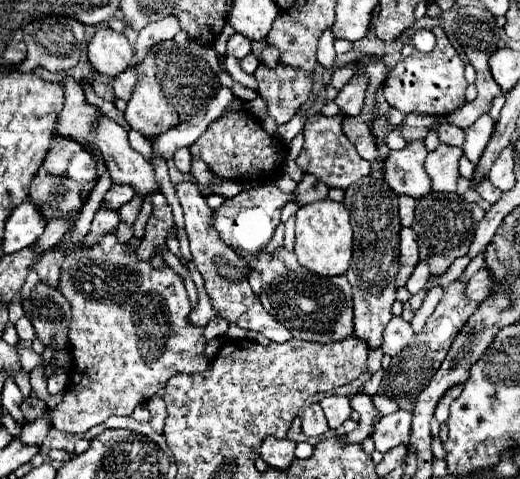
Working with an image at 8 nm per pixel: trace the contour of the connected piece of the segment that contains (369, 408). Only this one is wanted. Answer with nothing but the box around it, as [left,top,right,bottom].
[347,394,381,442]

